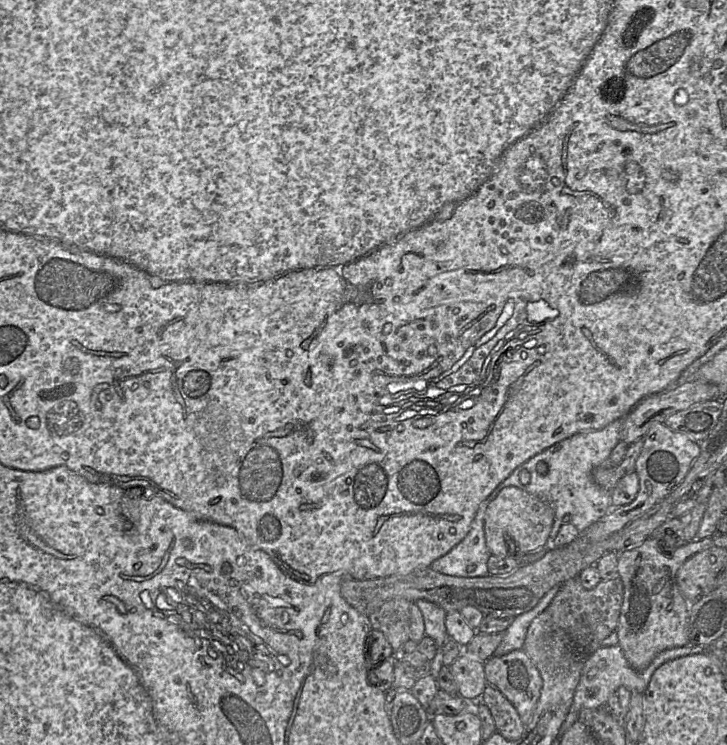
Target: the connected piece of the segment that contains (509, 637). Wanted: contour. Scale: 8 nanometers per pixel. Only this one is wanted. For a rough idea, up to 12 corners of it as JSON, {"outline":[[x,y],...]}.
{"outline":[[561,585],[552,587],[530,611],[518,615],[504,632],[494,656],[523,650],[528,627]]}

